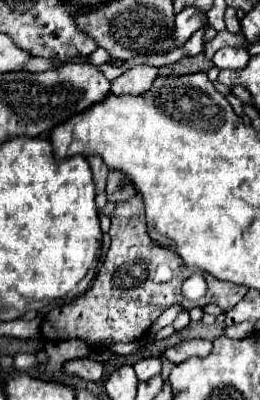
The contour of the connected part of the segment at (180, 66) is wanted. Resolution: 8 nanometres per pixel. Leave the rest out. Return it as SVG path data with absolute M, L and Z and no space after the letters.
M203 53L195 57L183 57L181 61L161 67L159 75L185 75L185 73L197 73L197 71L209 71L213 67L213 61L209 61Z

